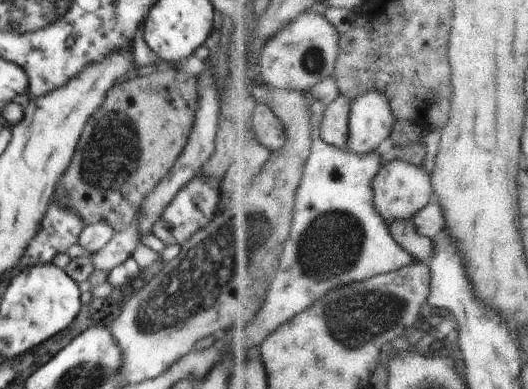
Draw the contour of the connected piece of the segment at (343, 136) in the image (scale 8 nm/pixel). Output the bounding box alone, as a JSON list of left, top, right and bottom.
[321,94,353,150]

